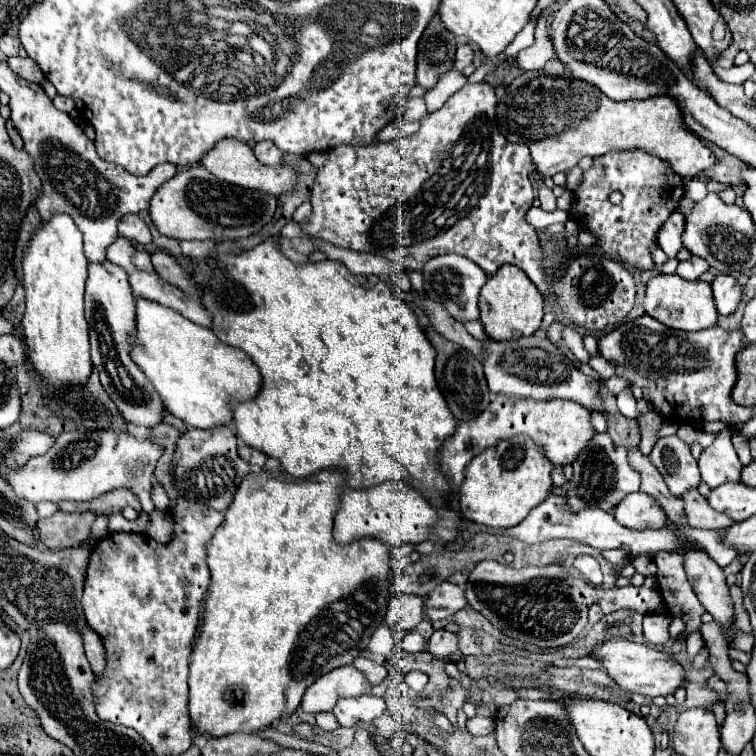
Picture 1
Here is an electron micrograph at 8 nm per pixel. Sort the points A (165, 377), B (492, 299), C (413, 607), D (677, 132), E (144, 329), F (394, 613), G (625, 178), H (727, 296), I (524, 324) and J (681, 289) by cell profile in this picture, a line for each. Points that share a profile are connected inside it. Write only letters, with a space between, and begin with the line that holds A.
A E
B I
C F
D
G
H
J

